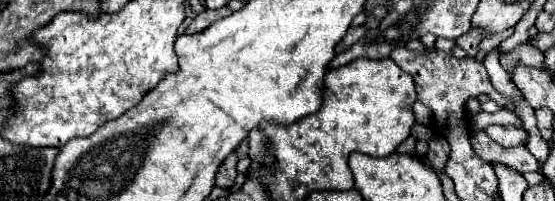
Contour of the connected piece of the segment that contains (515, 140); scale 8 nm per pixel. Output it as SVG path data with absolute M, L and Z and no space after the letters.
M488 125L484 131L490 139L504 147L516 147L528 139L528 133L524 129L516 129L512 125Z

